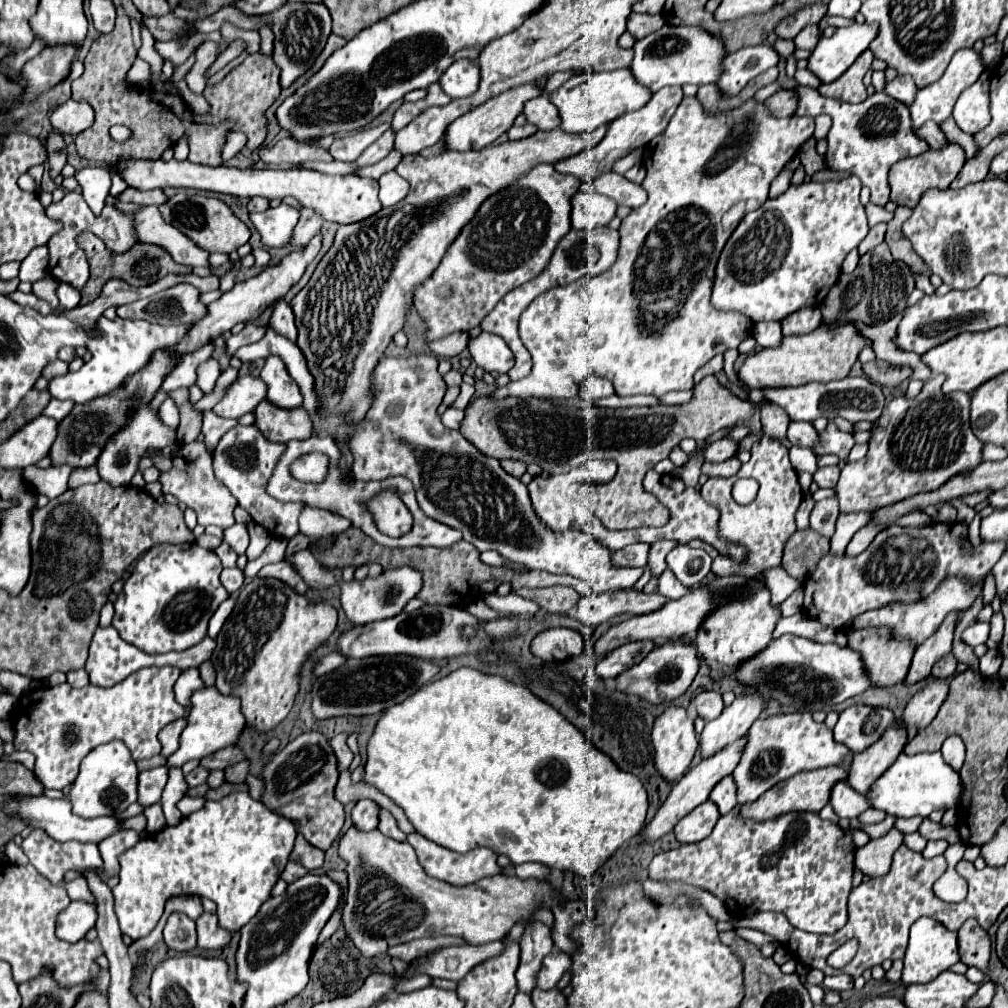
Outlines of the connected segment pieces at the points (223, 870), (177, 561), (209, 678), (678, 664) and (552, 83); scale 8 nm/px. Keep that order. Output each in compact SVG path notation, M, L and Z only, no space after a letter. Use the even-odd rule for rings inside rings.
M230 793L228 797L224 797L224 799L220 799L220 801L206 801L206 805L204 805L200 811L184 817L178 825L174 825L174 827L164 827L162 831L148 835L146 839L138 841L134 849L130 849L130 851L126 851L126 853L120 855L120 883L118 883L112 891L114 891L114 911L116 911L116 915L118 915L118 923L120 923L122 933L128 935L128 937L132 937L134 941L140 939L140 937L146 937L146 935L156 927L158 919L162 917L162 913L164 913L164 903L166 903L170 897L176 897L176 895L200 895L200 897L212 899L212 901L218 905L218 925L220 925L222 929L230 931L230 933L240 931L240 929L258 913L258 909L262 907L262 903L272 897L272 889L274 889L276 881L280 879L280 875L282 875L282 871L284 871L284 867L286 867L286 863L288 863L288 857L290 857L292 849L294 849L294 841L296 841L296 829L294 829L294 825L292 825L288 819L284 819L282 815L278 815L278 813L262 807L262 803L256 801L256 799L252 799L250 793Z
M160 543L146 551L132 575L126 579L124 591L118 595L114 609L114 629L120 633L124 641L130 641L134 647L146 651L146 653L164 653L164 651L186 651L194 645L198 645L208 631L208 621L218 609L218 605L228 599L228 591L220 583L220 571L222 571L222 561L214 551L206 551L198 547L196 543L182 543L182 545L172 545L172 543Z
M204 661L204 663L202 663L198 669L200 669L200 677L202 677L204 685L206 685L206 687L214 685L216 673L214 673L214 667L212 667L212 661Z
M670 641L666 645L654 647L638 665L620 673L614 681L616 681L616 691L628 693L628 695L630 693L638 695L648 703L664 703L664 701L668 703L672 699L680 697L690 687L696 673L698 673L696 647L686 645L684 641ZM664 695L666 695L666 699L664 699Z
M564 71L558 72L550 77L544 87L544 92L551 94L553 91L558 89L563 83L565 83L570 77L580 74L580 71Z

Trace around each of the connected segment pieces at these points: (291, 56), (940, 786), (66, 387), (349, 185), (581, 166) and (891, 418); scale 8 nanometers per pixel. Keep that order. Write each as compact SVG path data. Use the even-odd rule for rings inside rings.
M288 1L284 7L276 9L274 13L268 13L268 15L246 15L246 13L238 11L236 7L228 5L228 7L222 7L220 11L216 11L214 15L190 21L190 29L180 37L180 45L186 45L194 33L210 33L210 31L220 29L220 25L226 19L230 19L234 25L238 25L242 29L260 29L262 25L272 25L274 35L276 35L272 59L274 59L274 63L278 63L278 67L282 67L282 87L288 87L294 79L298 79L314 63L314 59L324 49L328 35L332 33L332 17L324 3L290 3Z
M940 751L936 753L900 753L896 763L874 783L868 799L870 805L896 817L928 817L932 811L956 807L964 795L964 783L960 773L944 763Z
M100 317L96 327L100 335L92 337L87 345L87 350L92 354L90 361L84 363L76 373L66 373L50 381L50 393L56 399L72 399L76 403L88 403L92 399L118 391L130 375L138 373L152 361L154 351L170 349L182 343L182 339L192 329L192 323L164 327L164 325L150 323L150 321L130 321L130 319L120 319L120 317L110 321L106 317Z
M130 161L118 163L116 171L124 175L130 187L148 191L148 189L166 189L166 187L190 187L204 189L214 193L228 193L234 197L266 197L266 199L284 199L286 195L296 197L304 207L316 209L326 221L336 221L340 225L356 223L366 219L382 209L378 199L378 181L360 175L326 175L312 169L290 169L290 171L260 171L260 169L238 169L238 167L210 167L184 161Z
M664 87L662 91L654 93L652 99L638 111L632 111L632 113L626 113L622 115L622 119L616 119L614 123L610 123L608 127L608 133L606 137L598 143L598 147L594 149L586 149L570 159L564 159L560 163L556 163L554 167L560 171L560 173L568 173L568 175L574 175L578 177L580 181L584 183L590 183L592 179L600 177L602 173L608 173L612 171L614 163L622 157L626 157L634 147L640 147L640 145L646 145L650 143L650 139L654 139L656 135L660 135L664 129L666 129L666 123L672 119L674 111L678 109L678 103L682 101L682 89L680 87Z
M932 375L916 399L906 401L904 397L898 397L886 405L886 411L872 427L868 455L856 463L846 463L840 473L838 485L834 487L836 499L840 503L840 513L876 511L880 507L898 503L910 495L936 489L946 483L946 479L968 471L982 461L980 451L984 443L970 429L970 395L962 391L944 395L940 387L942 375Z

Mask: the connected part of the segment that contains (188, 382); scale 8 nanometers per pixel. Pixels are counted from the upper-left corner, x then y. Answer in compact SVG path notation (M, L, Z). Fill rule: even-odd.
M214 341L202 345L200 349L192 351L192 353L184 353L184 355L176 355L176 367L164 377L162 381L162 389L164 391L174 391L178 387L192 387L196 383L196 369L200 363L204 363L206 359L212 357L214 351Z

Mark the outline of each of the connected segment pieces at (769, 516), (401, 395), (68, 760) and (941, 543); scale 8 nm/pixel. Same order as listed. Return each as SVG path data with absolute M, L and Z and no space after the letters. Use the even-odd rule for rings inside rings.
M762 437L758 443L752 445L750 461L744 463L742 469L734 477L728 477L728 479L710 477L702 485L700 493L706 503L710 503L712 507L720 511L718 535L728 543L736 543L746 549L744 559L732 559L730 555L718 555L712 563L712 573L716 577L732 577L732 575L754 577L758 571L780 565L784 545L796 531L794 515L802 503L804 493L798 483L798 473L794 471L788 459L788 449L778 439ZM742 477L752 477L760 483L758 497L750 505L738 505L732 497L732 487Z
M268 329L260 341L240 347L234 353L234 357L238 357L242 363L254 363L258 359L266 359L268 355L280 355L288 373L298 381L304 395L302 405L314 421L314 433L348 441L354 453L352 471L358 481L382 481L392 475L408 477L416 487L416 499L422 511L428 517L462 531L464 541L472 543L478 551L494 549L504 559L528 569L580 577L596 593L632 587L644 573L640 567L616 567L612 563L614 551L588 533L578 529L558 533L552 531L536 515L528 487L520 479L506 473L498 459L482 455L460 435L460 431L442 425L436 409L442 403L448 385L438 373L436 357L412 355L382 359L374 375L376 393L370 411L358 427L344 427L342 417L318 415L314 381L306 369L306 359L302 351L286 337ZM510 509L514 515L508 513Z
M146 667L108 689L94 685L74 689L68 683L34 689L30 697L26 695L18 701L18 711L14 713L14 745L18 751L36 755L34 775L46 789L64 789L70 785L80 773L80 761L88 751L112 739L124 741L136 761L150 759L160 753L158 731L186 715L186 709L176 703L172 691L178 675L180 669L176 667Z
M930 523L926 527L914 529L914 527L900 527L890 525L882 529L870 547L860 553L858 557L836 557L828 553L822 557L814 569L814 573L806 581L806 597L804 597L804 611L812 617L816 617L824 627L840 629L844 623L854 619L856 615L884 607L888 603L916 603L926 599L934 593L934 589L946 579L946 577L960 577L970 583L978 583L988 573L988 567L1000 559L1004 553L1004 543L982 543L976 547L974 555L962 555L960 553L960 539L966 535L966 527L962 523Z

